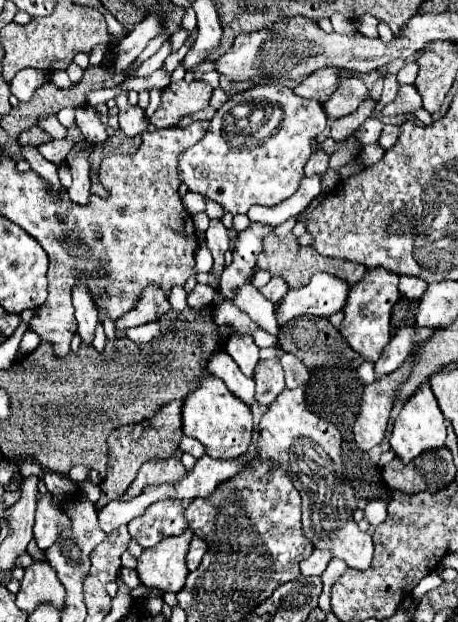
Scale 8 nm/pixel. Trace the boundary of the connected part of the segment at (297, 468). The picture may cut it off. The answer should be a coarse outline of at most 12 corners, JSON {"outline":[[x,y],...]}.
{"outline":[[284,388],[258,462],[286,466],[304,536],[354,570],[372,536],[354,522],[342,436]]}

